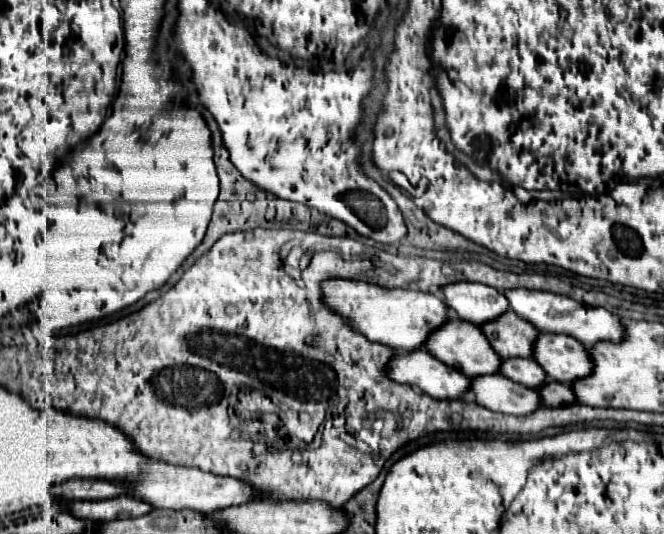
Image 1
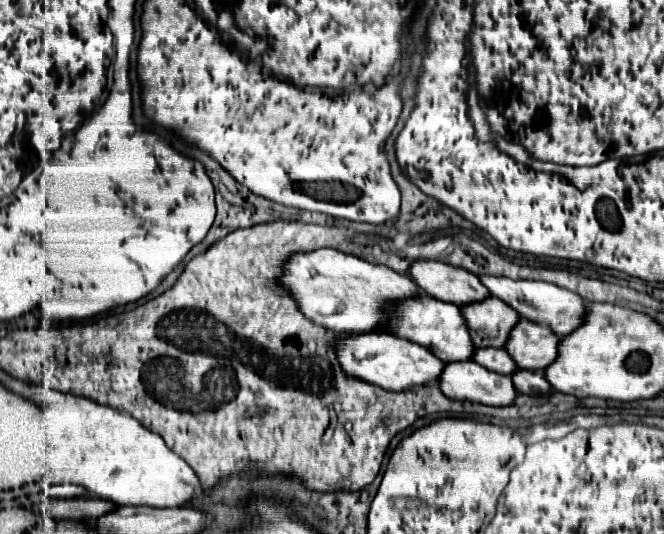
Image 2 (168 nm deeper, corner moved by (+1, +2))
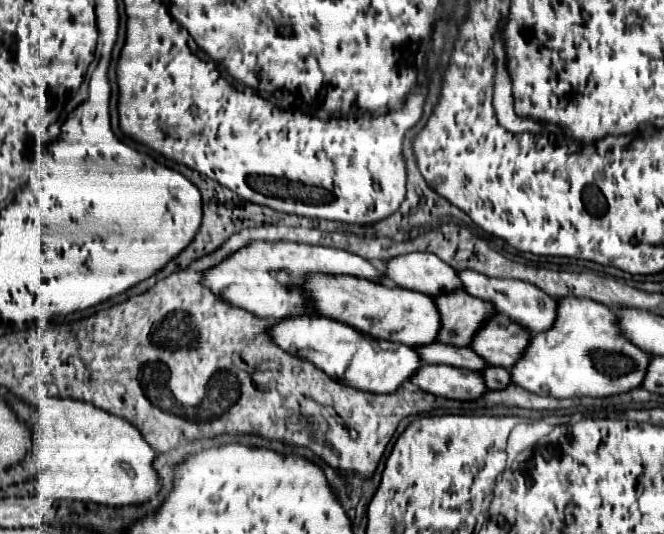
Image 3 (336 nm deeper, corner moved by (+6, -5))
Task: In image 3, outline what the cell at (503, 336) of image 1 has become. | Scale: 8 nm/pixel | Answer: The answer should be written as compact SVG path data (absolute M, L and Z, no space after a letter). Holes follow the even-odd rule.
M452 291L434 297L442 317L440 341L454 347L470 347L474 335L496 315L492 303L476 299L466 291Z

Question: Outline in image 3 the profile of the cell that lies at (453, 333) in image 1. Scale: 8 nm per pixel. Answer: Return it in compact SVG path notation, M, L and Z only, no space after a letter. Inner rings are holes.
M310 275L304 285L308 295L314 299L320 315L332 317L340 323L372 335L376 339L398 341L408 347L424 347L438 341L442 327L440 313L432 297L402 287L386 287L382 283L366 283L366 279L352 279L348 275Z

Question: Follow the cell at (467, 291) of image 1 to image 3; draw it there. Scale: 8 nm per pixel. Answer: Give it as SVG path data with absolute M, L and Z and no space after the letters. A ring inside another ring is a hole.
M408 253L388 261L386 279L430 297L464 289L458 273L432 253Z

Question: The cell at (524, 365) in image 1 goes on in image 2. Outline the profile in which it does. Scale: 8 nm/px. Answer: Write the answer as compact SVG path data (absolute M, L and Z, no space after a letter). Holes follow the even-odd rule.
M475 348L473 362L481 364L493 372L501 372L505 376L509 376L517 370L517 364L511 360L511 356L503 348Z

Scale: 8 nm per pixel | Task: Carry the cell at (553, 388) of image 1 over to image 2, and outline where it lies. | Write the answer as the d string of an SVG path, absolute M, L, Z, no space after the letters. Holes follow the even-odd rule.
M517 370L511 376L513 384L517 384L517 392L529 394L529 396L543 396L549 392L549 384L545 382L541 372L529 372L529 370Z

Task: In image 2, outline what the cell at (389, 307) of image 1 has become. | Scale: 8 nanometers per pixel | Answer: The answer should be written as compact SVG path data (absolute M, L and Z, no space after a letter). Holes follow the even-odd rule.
M335 248L297 252L289 258L291 260L281 268L281 286L287 288L289 296L293 296L299 312L303 312L305 318L339 334L373 332L381 322L387 320L387 302L417 294L417 286L407 274L393 272L381 264L369 264L367 260L359 260L359 256L345 254Z

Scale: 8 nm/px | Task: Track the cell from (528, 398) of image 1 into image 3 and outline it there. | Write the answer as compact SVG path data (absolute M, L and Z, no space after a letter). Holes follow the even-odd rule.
M424 365L424 371L418 371L410 381L416 383L422 391L458 401L480 399L488 393L480 373L460 371L458 367L448 365Z

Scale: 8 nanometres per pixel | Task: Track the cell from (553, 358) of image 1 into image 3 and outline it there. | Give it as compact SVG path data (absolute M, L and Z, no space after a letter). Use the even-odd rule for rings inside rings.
M498 313L488 321L488 327L484 327L480 335L476 335L472 349L488 359L490 365L512 369L524 357L530 339L532 335L528 329L512 323L512 319Z

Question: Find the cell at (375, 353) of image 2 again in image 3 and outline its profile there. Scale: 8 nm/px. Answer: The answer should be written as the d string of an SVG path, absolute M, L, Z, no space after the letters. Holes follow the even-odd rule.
M296 317L280 321L272 327L272 339L284 351L300 355L302 359L308 359L310 363L320 367L334 381L368 393L398 391L400 385L422 367L422 359L412 347L372 339L370 335L364 335L328 317Z

